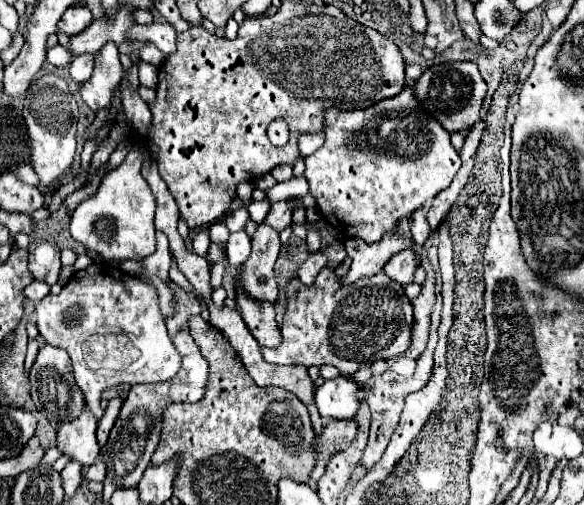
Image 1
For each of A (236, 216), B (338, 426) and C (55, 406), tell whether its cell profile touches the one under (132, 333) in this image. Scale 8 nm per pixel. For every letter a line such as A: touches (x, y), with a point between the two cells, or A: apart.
A: apart
B: apart
C: touches (71, 368)

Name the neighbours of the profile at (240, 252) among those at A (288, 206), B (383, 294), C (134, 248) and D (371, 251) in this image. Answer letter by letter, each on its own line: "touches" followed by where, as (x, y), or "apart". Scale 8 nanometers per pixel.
A: apart
B: apart
C: apart
D: apart

